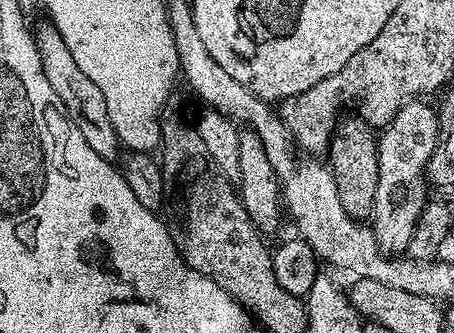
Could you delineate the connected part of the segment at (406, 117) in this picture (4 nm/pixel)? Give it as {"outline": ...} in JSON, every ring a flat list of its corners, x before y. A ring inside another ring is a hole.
{"outline":[[417,99,405,103,377,138,379,180,373,201,373,218,380,223,375,235,383,254,400,255,405,252,423,205,428,201,425,174,438,140,438,115,432,105,430,107,422,102]]}

